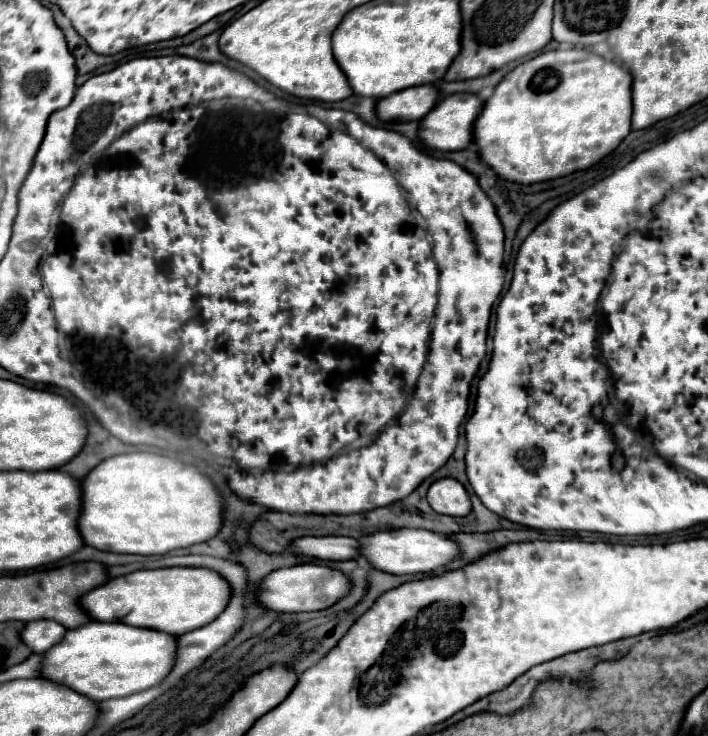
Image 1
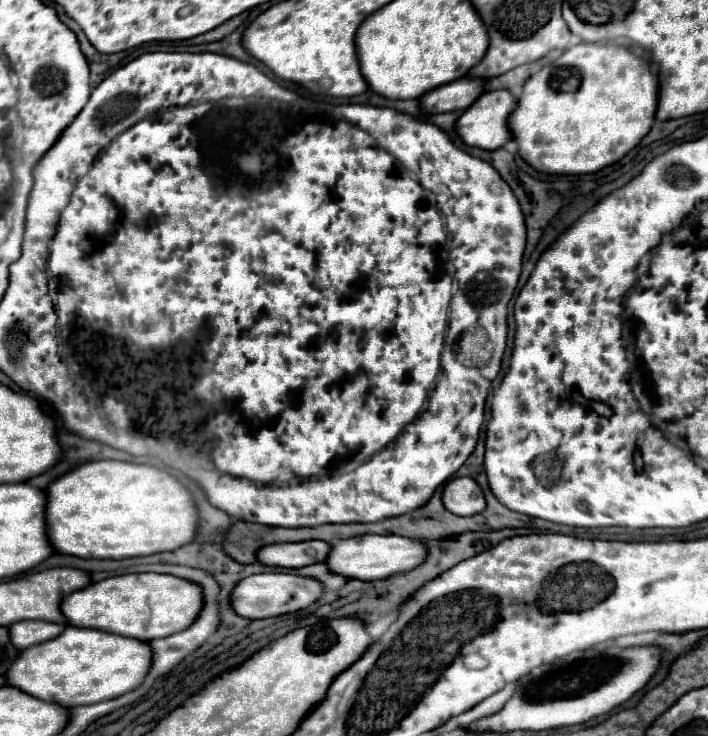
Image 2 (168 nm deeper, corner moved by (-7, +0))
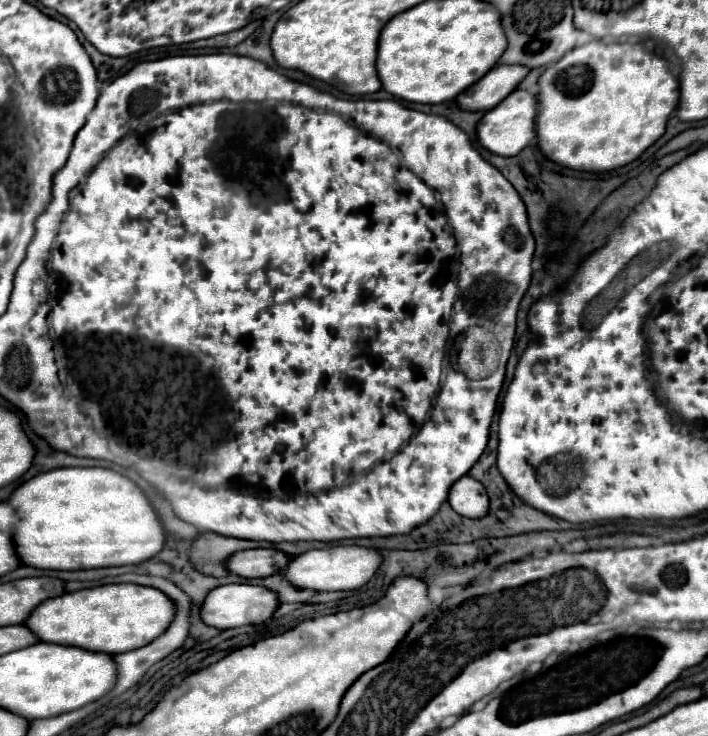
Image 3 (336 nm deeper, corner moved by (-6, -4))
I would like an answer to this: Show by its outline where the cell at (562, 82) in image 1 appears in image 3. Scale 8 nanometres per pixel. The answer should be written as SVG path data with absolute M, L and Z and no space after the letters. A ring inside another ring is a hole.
M592 40L584 46L576 46L564 58L560 58L556 64L552 64L544 70L544 74L538 78L538 86L540 86L540 92L538 92L538 98L536 98L538 100L538 114L536 114L536 142L538 142L538 148L548 160L552 160L552 162L556 162L564 168L580 170L580 172L608 172L608 170L620 168L620 166L630 164L632 160L636 160L648 146L652 146L664 134L666 120L668 120L670 112L674 110L674 100L678 100L678 78L668 70L668 64L662 58L658 58L656 54L646 52L642 44L628 44L628 42L604 44L604 42Z

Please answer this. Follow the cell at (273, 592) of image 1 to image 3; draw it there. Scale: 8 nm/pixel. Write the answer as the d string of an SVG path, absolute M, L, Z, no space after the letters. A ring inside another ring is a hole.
M226 584L214 588L202 606L202 620L208 626L226 630L226 628L238 628L238 626L248 626L248 624L262 624L270 620L280 606L280 596L274 590L268 590L264 586L254 586L254 584Z

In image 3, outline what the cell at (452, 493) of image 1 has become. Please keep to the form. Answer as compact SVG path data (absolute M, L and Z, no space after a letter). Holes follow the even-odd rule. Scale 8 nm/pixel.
M462 476L450 488L448 502L452 510L464 518L484 518L488 514L488 494L484 486L470 476Z

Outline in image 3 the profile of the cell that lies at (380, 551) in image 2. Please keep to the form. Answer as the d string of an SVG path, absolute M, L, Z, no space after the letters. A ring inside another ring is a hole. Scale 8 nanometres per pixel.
M326 546L320 550L308 550L296 558L292 558L292 564L282 572L290 584L298 588L312 588L318 592L328 592L328 590L356 590L362 588L382 566L382 554L376 548L366 548L366 546Z

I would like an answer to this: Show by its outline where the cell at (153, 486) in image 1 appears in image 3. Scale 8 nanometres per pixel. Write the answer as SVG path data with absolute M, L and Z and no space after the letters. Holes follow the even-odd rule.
M56 468L50 472L42 472L38 476L34 476L32 480L24 482L22 486L18 486L14 490L14 494L10 496L10 504L14 504L14 508L18 508L18 516L22 516L22 520L18 522L18 536L14 536L14 540L18 540L18 556L22 556L22 564L26 566L34 566L34 568L44 568L44 570L86 570L86 568L104 568L104 566L126 566L126 564L140 564L144 560L150 560L152 556L156 556L162 550L162 544L166 542L166 532L162 530L162 522L156 516L154 506L150 504L148 496L124 474L114 472L110 468Z

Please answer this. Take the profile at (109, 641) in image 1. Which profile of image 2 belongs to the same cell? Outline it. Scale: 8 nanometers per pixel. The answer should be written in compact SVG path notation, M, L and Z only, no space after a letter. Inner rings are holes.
M67 626L63 630L63 636L57 636L51 642L47 640L47 644L37 644L21 650L19 660L15 660L9 672L5 672L5 680L7 680L7 686L19 688L21 692L27 692L39 700L55 702L55 704L61 704L63 708L75 708L75 706L111 700L137 688L147 676L149 668L151 668L151 648L147 642L139 642L133 638L123 638L123 636L107 634L99 630Z

